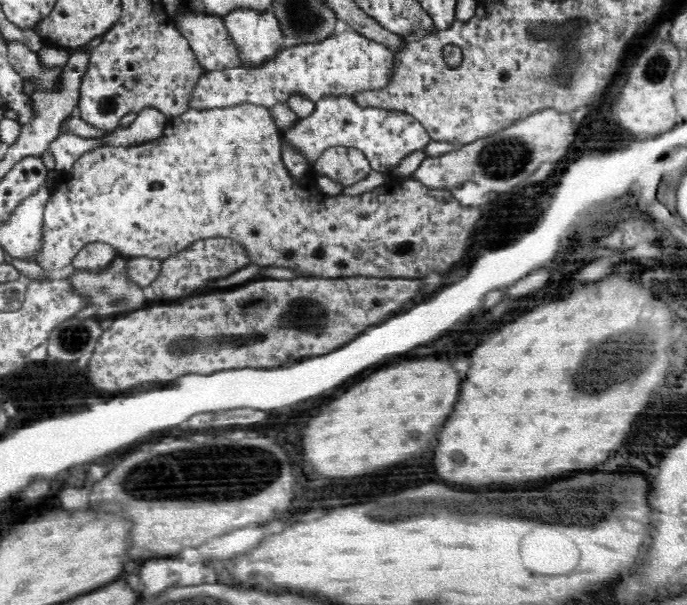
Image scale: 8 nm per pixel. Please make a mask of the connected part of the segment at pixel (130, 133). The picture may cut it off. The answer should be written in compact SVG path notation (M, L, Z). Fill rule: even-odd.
M142 108L140 112L137 112L135 121L130 125L120 126L118 129L101 136L99 140L104 147L123 146L130 148L162 136L168 119L157 108Z

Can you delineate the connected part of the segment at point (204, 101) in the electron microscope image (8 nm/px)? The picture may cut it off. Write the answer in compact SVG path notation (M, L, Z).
M345 31L339 35L334 34L322 42L284 48L278 54L275 54L273 59L267 60L263 65L253 69L240 66L213 72L206 71L195 84L187 107L204 111L250 103L270 109L278 102L287 103L292 94L302 94L314 102L320 100L320 98L326 98L326 96L353 97L360 90L384 88L392 76L392 64L394 64L394 52L386 45L368 40L356 31Z

